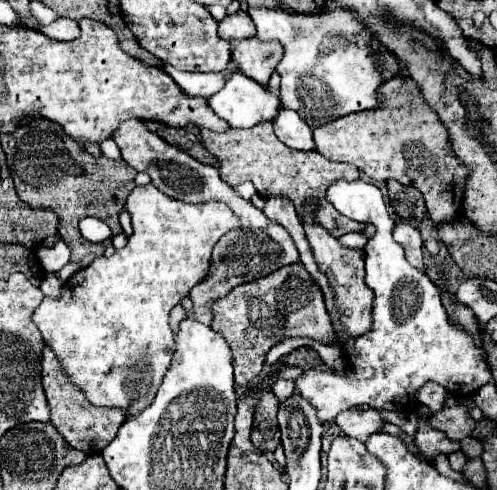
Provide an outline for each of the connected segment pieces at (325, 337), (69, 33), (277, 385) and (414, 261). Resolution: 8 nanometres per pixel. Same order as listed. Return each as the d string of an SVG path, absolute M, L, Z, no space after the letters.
M302 262L288 264L286 268L280 268L260 280L248 282L246 286L236 286L226 298L222 298L214 304L212 330L222 334L234 352L234 378L236 378L238 386L248 386L262 372L268 350L274 344L278 344L280 340L290 338L290 336L302 336L302 338L312 338L322 344L328 344L332 338L332 322L330 322L330 314L324 304L322 290L312 280L312 276L308 274L308 270L304 268Z
M58 18L52 24L42 26L40 32L46 34L46 36L50 36L50 38L54 38L54 40L74 40L74 38L80 36L80 26L78 26L76 20Z
M276 378L276 382L272 384L272 392L278 396L278 400L282 400L282 398L288 398L290 394L294 394L294 380Z
M398 222L394 226L393 237L404 248L407 261L416 268L424 268L424 254L420 242L420 232L410 222Z

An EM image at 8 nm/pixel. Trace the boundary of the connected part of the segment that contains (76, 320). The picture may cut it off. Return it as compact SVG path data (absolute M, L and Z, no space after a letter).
M154 184L138 186L126 200L126 208L130 210L134 228L128 244L112 256L100 256L86 270L76 272L66 280L62 298L44 298L32 320L42 332L46 344L54 350L68 380L84 392L86 400L94 406L120 408L124 410L126 420L132 420L154 402L164 372L172 362L174 332L168 326L170 310L204 280L214 244L220 236L238 226L238 216L222 202L178 202L162 194Z

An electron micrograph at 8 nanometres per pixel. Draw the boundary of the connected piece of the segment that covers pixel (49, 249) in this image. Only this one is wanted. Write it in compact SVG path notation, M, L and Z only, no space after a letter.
M58 238L52 246L40 246L38 252L36 252L42 268L48 272L48 274L56 274L64 268L64 264L68 264L70 260L70 250L68 246Z

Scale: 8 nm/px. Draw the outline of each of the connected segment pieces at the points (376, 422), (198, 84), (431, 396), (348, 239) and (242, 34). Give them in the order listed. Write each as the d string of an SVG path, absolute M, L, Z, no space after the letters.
M346 410L338 414L336 426L350 438L356 438L360 442L366 442L372 434L380 432L386 420L376 412L376 410Z
M231 61L227 68L218 73L180 72L174 66L164 66L164 72L174 78L174 82L190 96L210 96L216 94L224 82L229 78L232 71L239 70L236 63Z
M426 384L422 386L422 390L418 392L418 400L420 404L430 408L430 414L438 414L444 408L444 400L446 400L448 392L442 390L442 386L436 384Z
M350 232L350 234L344 234L338 238L344 246L350 246L350 248L364 248L368 238L362 234L362 232Z
M238 10L234 14L228 14L220 26L218 26L218 34L224 40L230 40L232 44L240 42L242 38L252 38L256 36L256 26L252 22L252 18L248 16L248 12Z

